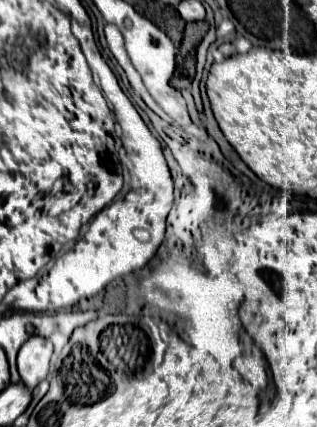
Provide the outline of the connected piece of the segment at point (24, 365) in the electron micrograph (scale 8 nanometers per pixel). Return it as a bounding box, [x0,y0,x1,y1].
[18,335,52,389]

